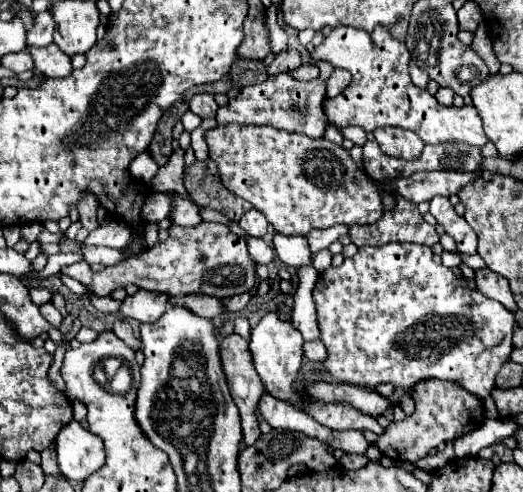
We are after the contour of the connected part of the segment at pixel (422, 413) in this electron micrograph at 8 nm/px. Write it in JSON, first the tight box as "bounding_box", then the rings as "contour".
{"bounding_box":[374,378,486,464],"contour":[[[426,378],[412,388],[412,398],[416,404],[414,414],[402,422],[392,422],[374,442],[374,446],[378,446],[384,456],[388,456],[390,460],[398,464],[416,462],[424,458],[438,444],[454,442],[462,438],[464,434],[482,426],[486,420],[482,400],[474,398],[474,394],[470,394],[468,390],[452,382],[444,382],[438,378]]]}

